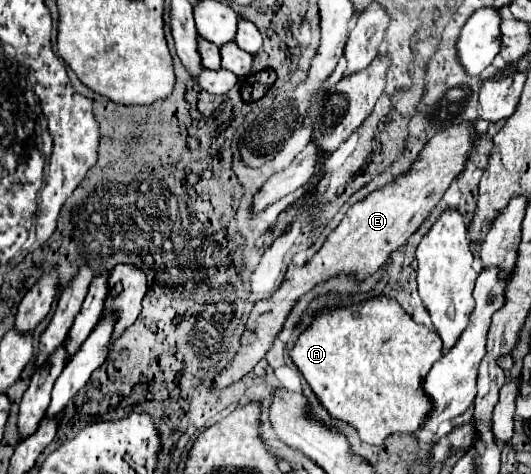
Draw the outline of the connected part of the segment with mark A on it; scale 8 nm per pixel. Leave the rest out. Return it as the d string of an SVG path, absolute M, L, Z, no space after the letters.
M380 296L360 306L324 312L316 316L310 328L296 340L290 356L294 364L302 370L304 378L308 380L324 408L330 412L330 416L338 414L338 420L352 424L366 444L380 446L386 436L394 432L414 434L428 420L432 412L432 400L424 394L422 384L434 362L438 362L442 356L442 340L426 326L416 324L398 306L396 300Z

